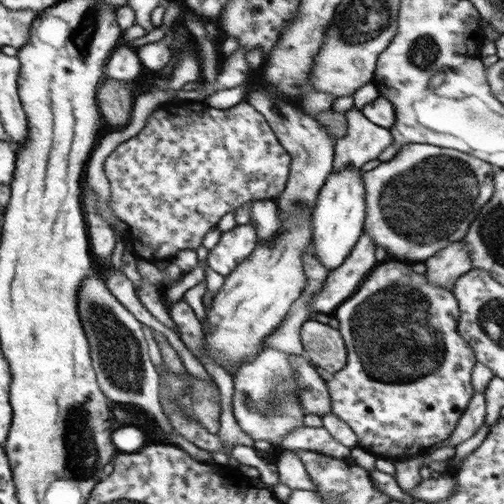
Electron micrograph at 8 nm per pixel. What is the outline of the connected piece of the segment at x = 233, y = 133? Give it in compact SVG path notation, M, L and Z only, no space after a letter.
M192 98L192 109L163 105L148 116L140 134L120 143L104 161L104 172L111 188L111 208L127 224L133 256L149 261L166 260L179 250L196 250L204 235L212 230L230 210L258 199L276 200L284 192L291 166L291 156L280 145L269 121L252 103L243 100L228 109L210 107Z

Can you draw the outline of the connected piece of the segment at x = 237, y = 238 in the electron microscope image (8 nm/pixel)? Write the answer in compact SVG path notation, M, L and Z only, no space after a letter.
M252 223L236 225L222 233L218 243L209 250L205 259L208 266L227 277L242 261L248 260L258 243L257 229Z

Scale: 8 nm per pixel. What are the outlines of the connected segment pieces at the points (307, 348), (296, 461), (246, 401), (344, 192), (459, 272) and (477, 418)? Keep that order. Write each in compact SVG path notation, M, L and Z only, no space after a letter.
M310 318L300 329L303 356L314 361L329 376L346 367L347 352L338 329Z
M281 451L276 465L280 484L292 490L316 489L296 451Z
M261 350L258 356L243 364L233 378L232 414L243 431L254 440L277 444L296 427L304 425L306 411L302 409L298 381L290 364L290 355L278 350Z
M360 168L331 172L318 193L310 216L315 255L329 272L338 268L356 246L364 231L365 210L365 188Z
M463 240L451 242L446 248L427 258L424 263L427 270L423 275L427 281L450 289L453 288L458 278L473 269L470 254Z
M474 391L461 420L457 422L454 432L447 438L447 446L452 446L452 448L456 449L464 440L472 438L482 428L485 417L486 396L481 392Z

